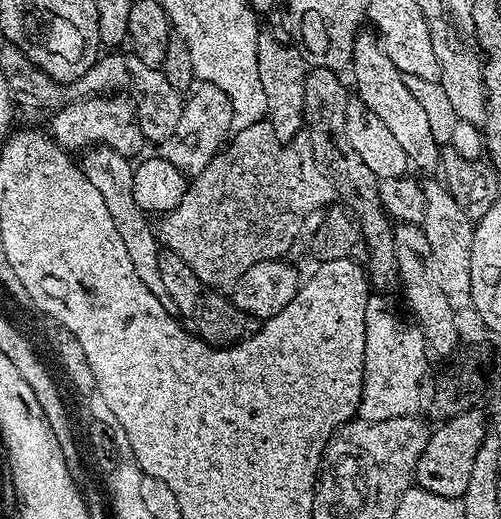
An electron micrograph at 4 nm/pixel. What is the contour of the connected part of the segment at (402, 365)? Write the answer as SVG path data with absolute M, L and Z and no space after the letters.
M376 295L369 296L366 303L366 319L368 326L366 327L366 351L364 352L364 391L360 400L359 420L362 421L385 421L386 419L398 419L399 417L415 417L421 411L426 401L426 389L424 393L424 376L428 373L428 357L430 358L430 350L424 340L424 335L420 331L420 326L411 320L403 321L400 317L395 317L390 310L384 309L384 301Z

